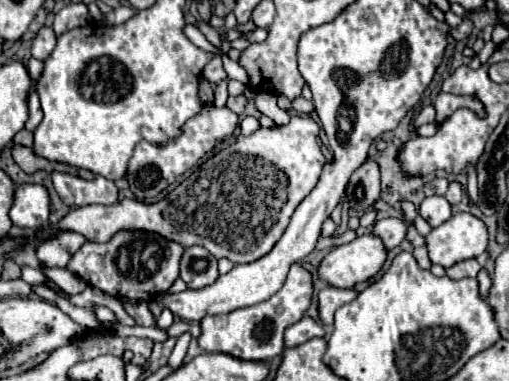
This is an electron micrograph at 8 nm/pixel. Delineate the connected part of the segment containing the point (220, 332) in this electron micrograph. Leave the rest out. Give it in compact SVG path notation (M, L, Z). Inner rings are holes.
M293 263L287 275L285 285L267 301L257 303L253 307L237 309L229 315L203 317L201 319L201 335L199 347L209 353L233 353L233 357L249 357L253 361L269 361L283 353L283 331L297 323L311 305L313 297L313 279L307 269L299 263Z

